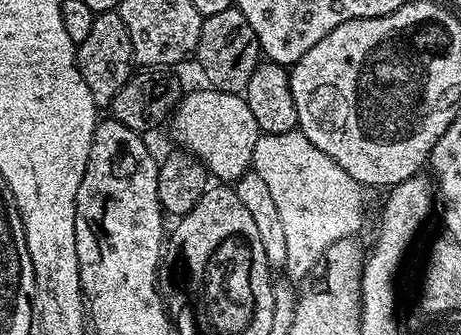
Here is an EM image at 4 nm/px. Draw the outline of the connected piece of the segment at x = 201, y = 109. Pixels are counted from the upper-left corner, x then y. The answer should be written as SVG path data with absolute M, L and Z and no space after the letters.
M202 86L202 89L199 92L190 92L186 97L183 98L182 101L178 104L178 109L173 109L172 115L168 120L168 129L170 128L170 136L175 140L177 147L179 149L185 150L190 153L191 156L198 157L199 160L202 161L203 164L206 165L206 171L209 173L211 177L214 176L215 181L218 182L235 182L241 179L246 172L251 171L252 165L254 163L254 151L256 150L256 142L259 138L259 130L258 123L256 122L256 118L252 118L252 110L248 110L248 102L237 92L220 92L217 88L212 88L209 86Z

